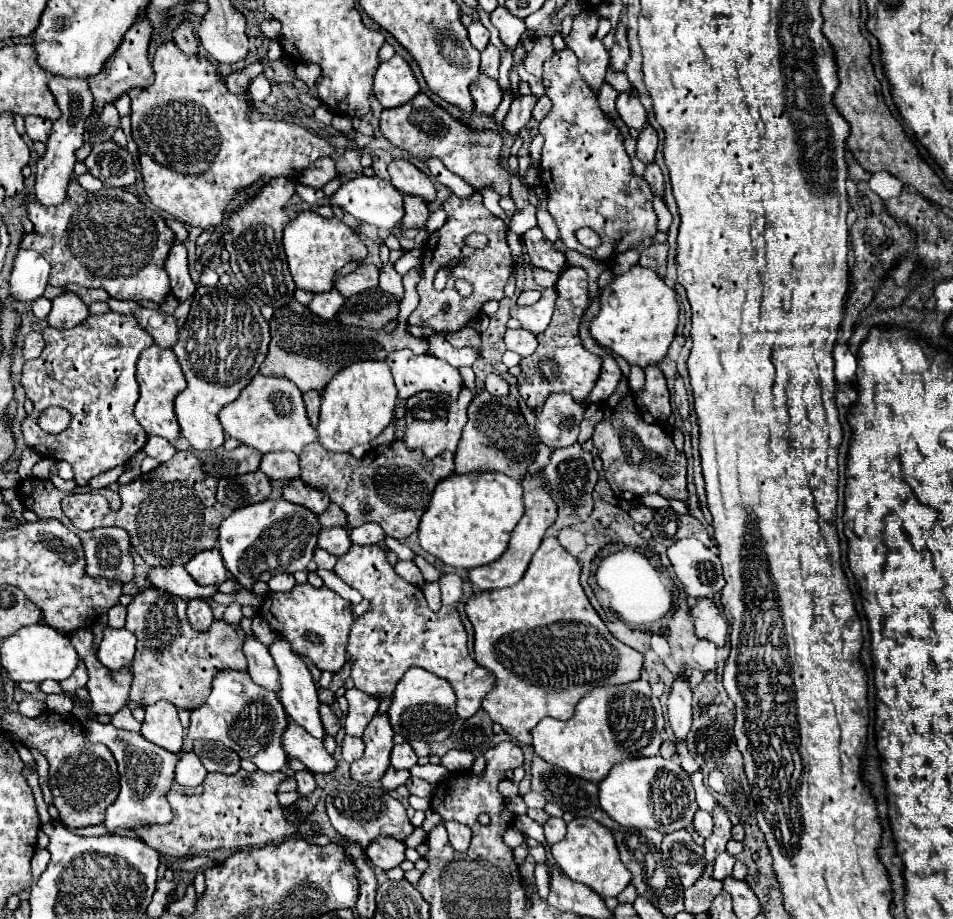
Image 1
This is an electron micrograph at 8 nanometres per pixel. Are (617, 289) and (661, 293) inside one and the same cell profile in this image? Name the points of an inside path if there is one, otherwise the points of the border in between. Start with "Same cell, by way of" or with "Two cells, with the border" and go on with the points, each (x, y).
Same cell, by way of (639, 293)

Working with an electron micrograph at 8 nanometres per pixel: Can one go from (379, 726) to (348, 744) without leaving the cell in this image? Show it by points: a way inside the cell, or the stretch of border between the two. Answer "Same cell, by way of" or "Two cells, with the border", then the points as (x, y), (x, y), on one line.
Two cells, with the border (351, 764), (355, 762), (355, 760), (358, 760), (364, 754), (365, 743), (363, 742), (362, 737)

